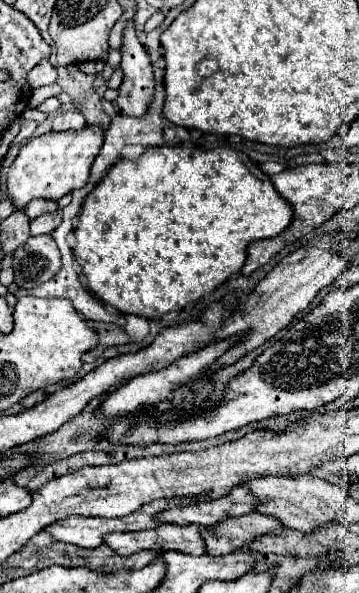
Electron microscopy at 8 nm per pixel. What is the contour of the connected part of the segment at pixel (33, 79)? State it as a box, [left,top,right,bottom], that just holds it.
[26,60,56,90]

